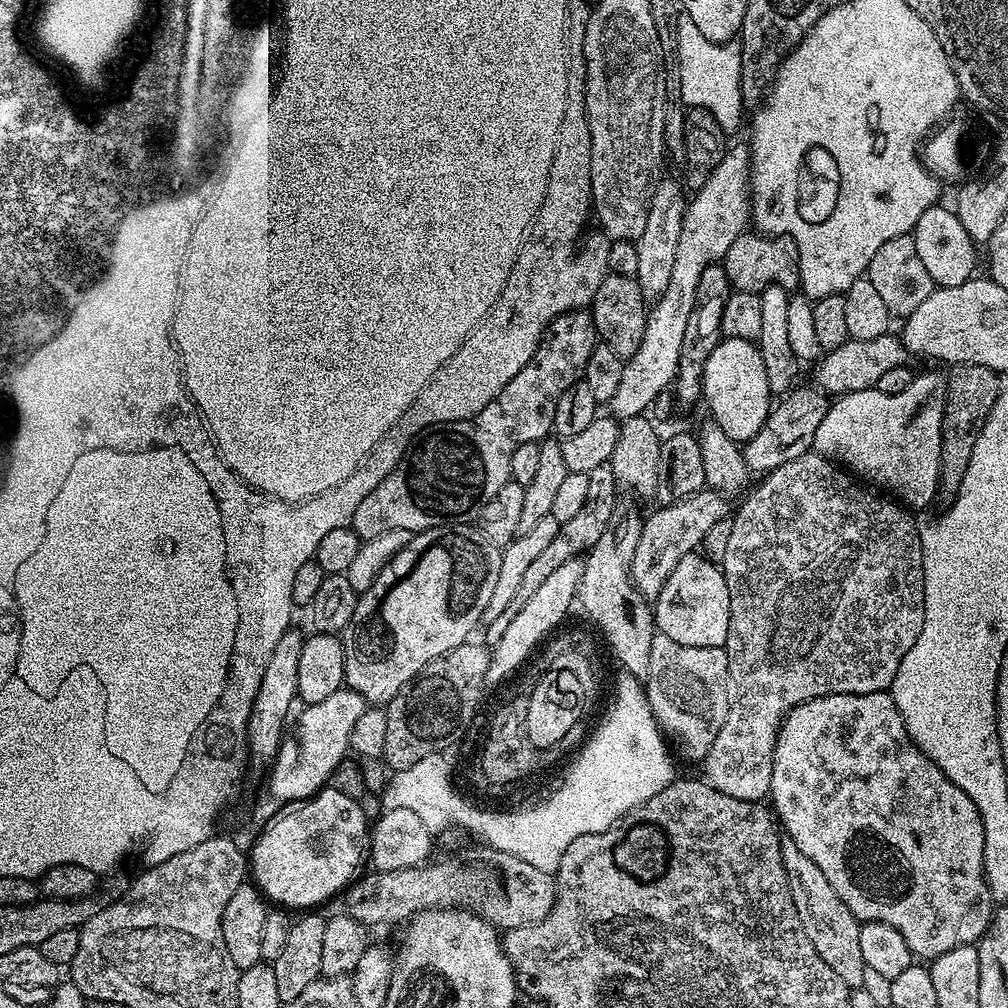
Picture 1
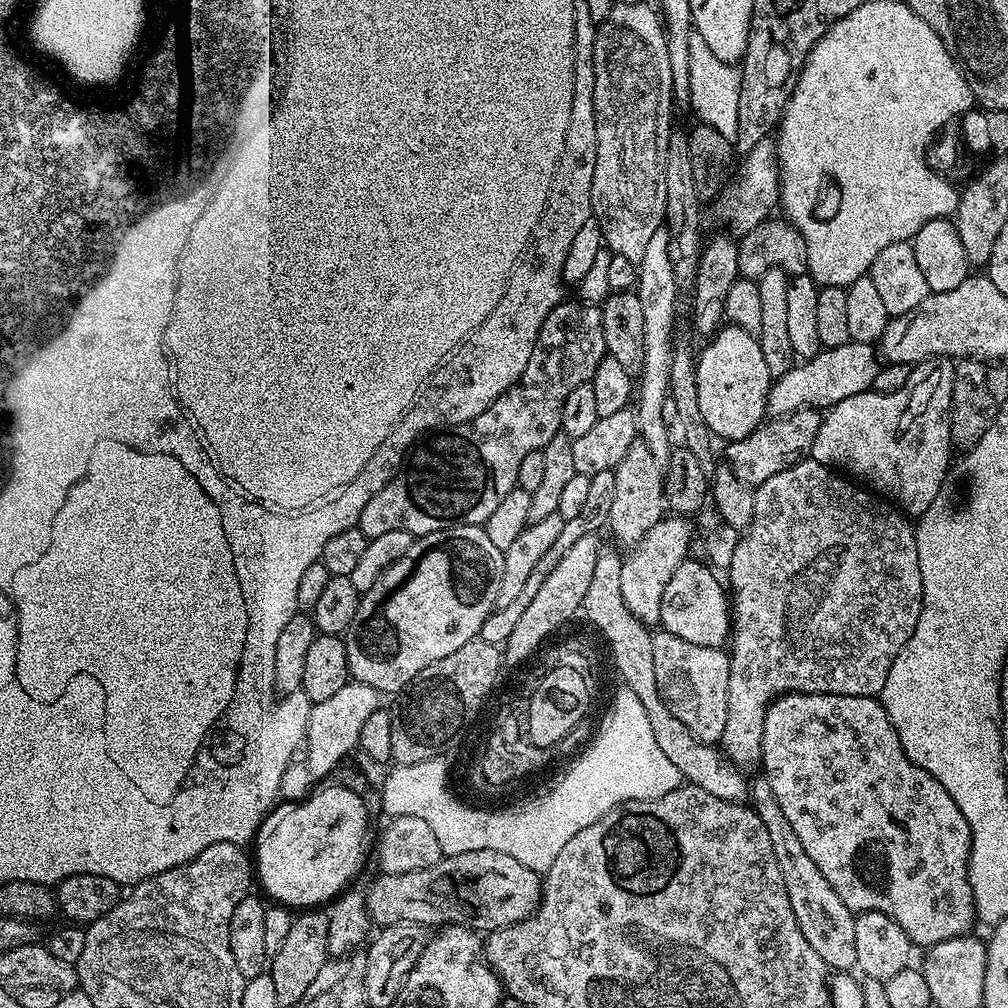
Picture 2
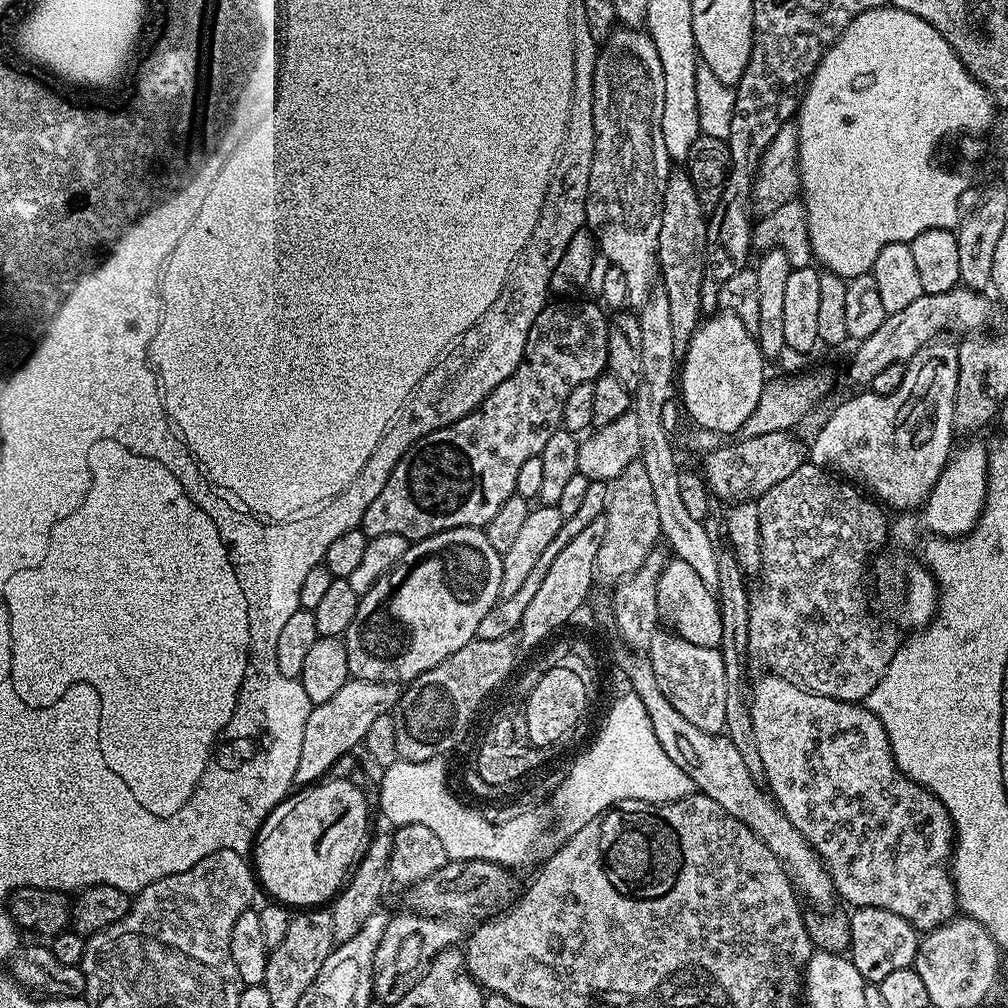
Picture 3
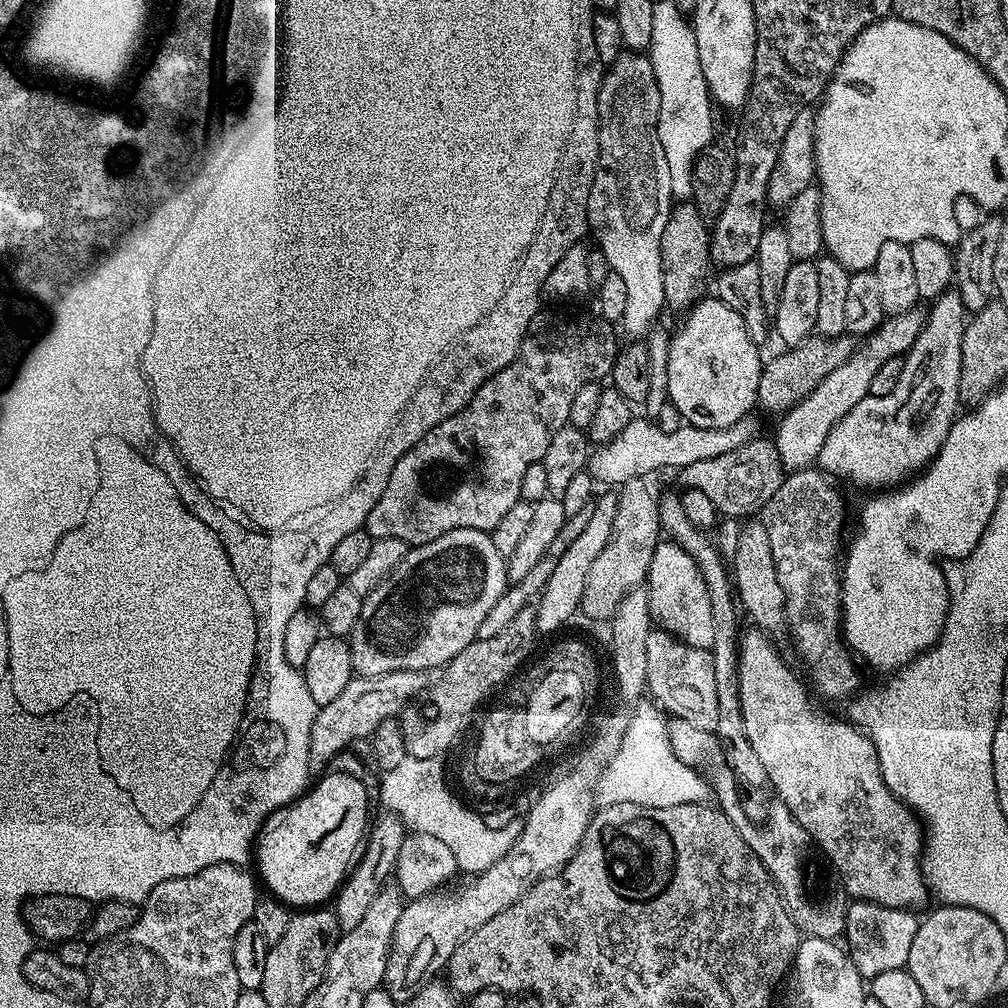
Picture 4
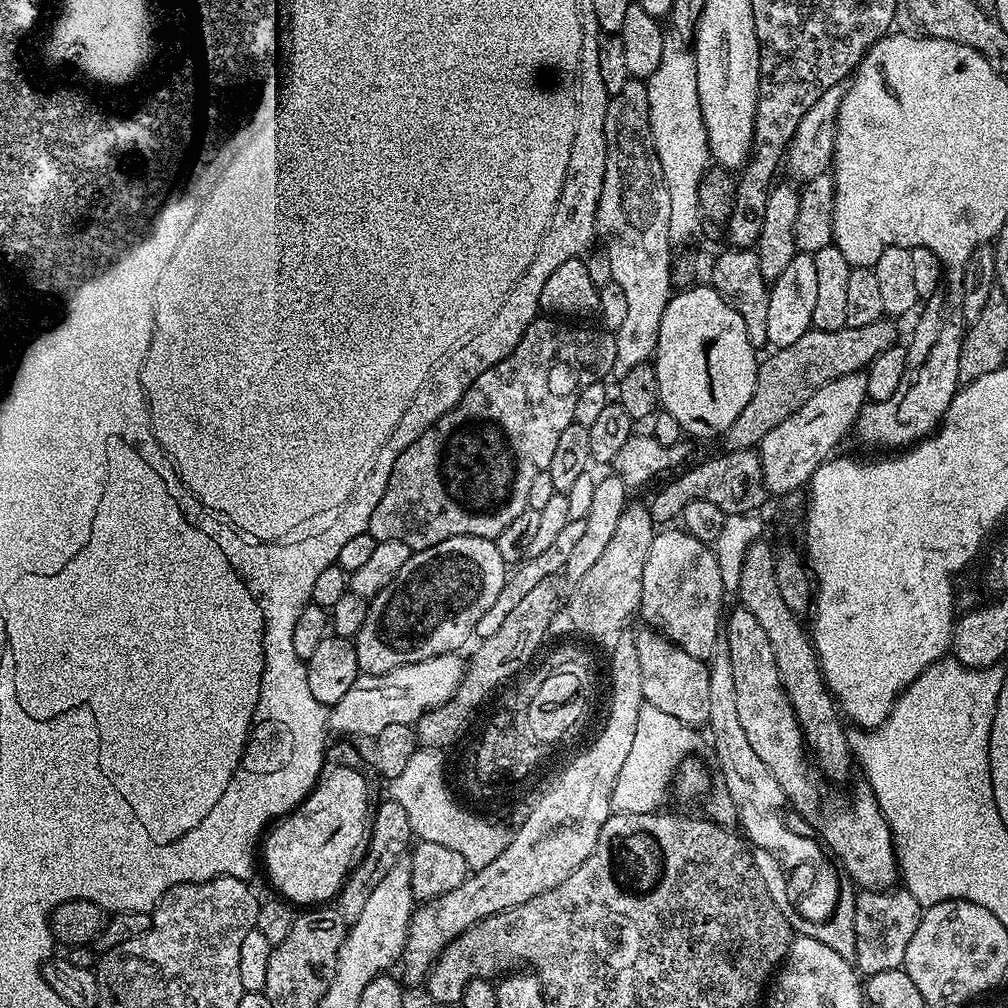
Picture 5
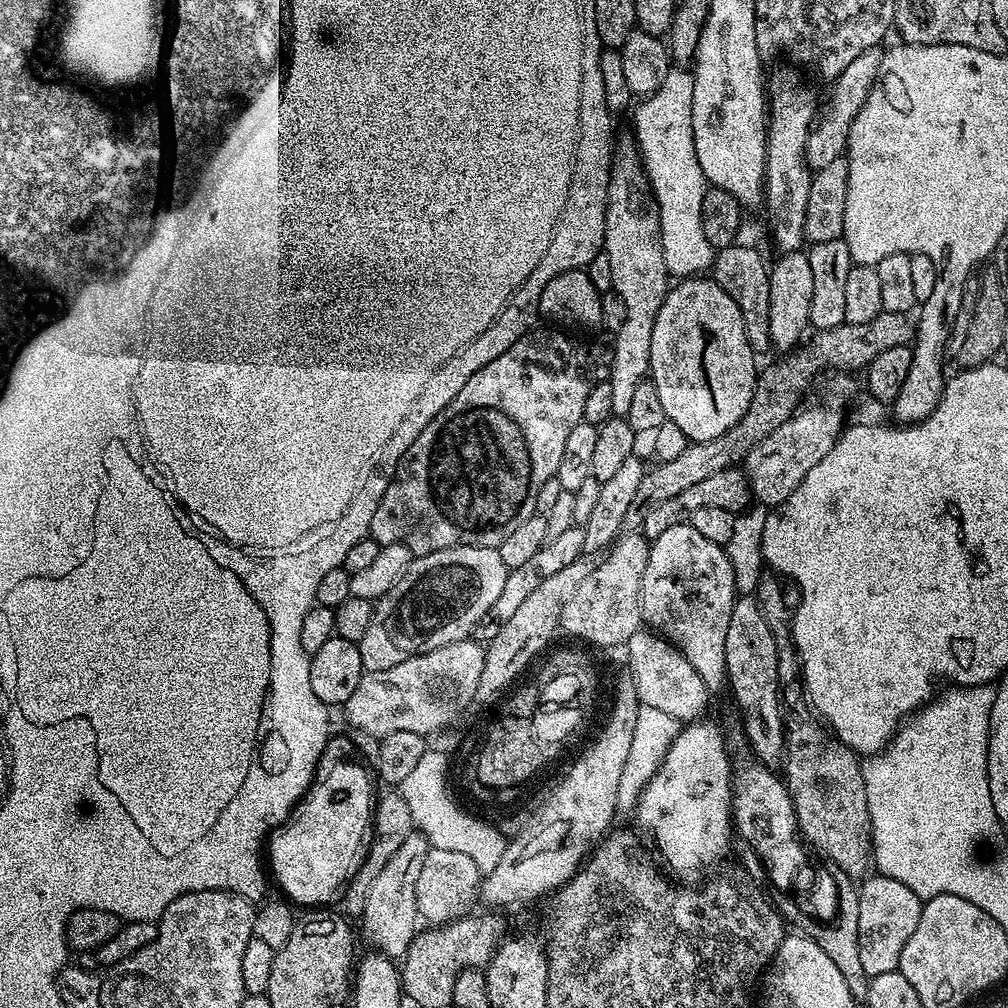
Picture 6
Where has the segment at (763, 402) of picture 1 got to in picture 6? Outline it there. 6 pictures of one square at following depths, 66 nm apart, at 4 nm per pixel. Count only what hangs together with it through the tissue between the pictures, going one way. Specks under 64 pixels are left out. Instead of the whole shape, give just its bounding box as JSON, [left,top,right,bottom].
[648,278,758,442]

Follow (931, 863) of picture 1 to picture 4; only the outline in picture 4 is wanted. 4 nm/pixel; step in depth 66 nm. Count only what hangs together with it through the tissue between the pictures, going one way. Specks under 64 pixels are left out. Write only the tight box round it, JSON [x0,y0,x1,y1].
[737,626,930,910]

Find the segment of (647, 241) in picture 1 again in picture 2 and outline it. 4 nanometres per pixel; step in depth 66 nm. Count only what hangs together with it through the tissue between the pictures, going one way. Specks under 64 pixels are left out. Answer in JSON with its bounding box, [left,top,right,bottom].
[634,226,678,469]

